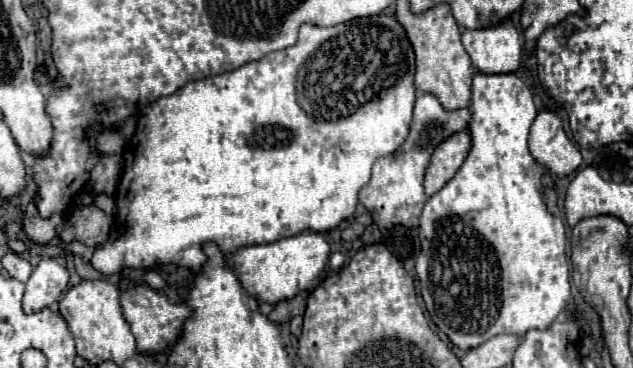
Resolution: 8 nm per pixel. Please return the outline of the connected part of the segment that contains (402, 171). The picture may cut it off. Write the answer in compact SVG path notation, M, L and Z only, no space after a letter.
M420 94L414 104L414 118L412 118L412 130L406 142L386 158L378 158L374 162L372 178L370 182L360 190L358 200L364 204L364 208L372 214L374 222L380 228L392 228L392 226L406 226L416 228L420 212L428 200L424 194L424 174L430 164L430 156L436 150L438 144L442 144L446 138L450 138L456 132L462 132L470 124L470 108L458 108L458 110L446 110L440 100L434 94Z

